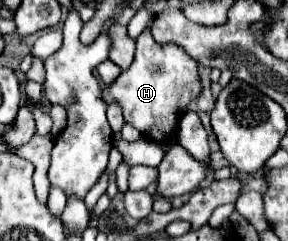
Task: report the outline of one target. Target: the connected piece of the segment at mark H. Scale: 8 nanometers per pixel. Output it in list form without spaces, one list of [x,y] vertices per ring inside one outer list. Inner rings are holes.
[[[148,25],[136,39],[134,63],[122,71],[112,85],[104,87],[104,99],[106,103],[118,101],[124,109],[124,121],[132,123],[140,133],[152,139],[170,139],[176,137],[176,125],[182,113],[200,91],[196,69],[198,63],[186,55],[184,49],[178,49],[178,45],[158,45],[154,37],[150,37]]]

